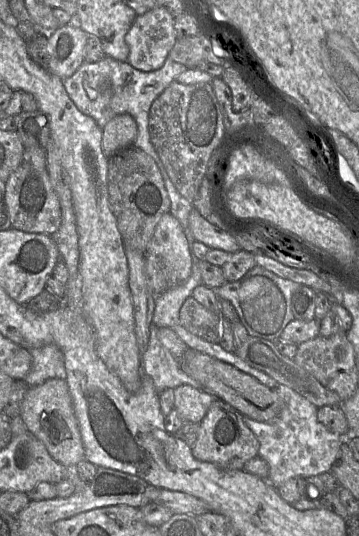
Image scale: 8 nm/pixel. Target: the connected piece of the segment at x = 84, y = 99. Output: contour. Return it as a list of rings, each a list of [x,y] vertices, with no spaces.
[[[106,56],[98,62],[84,62],[72,76],[62,80],[76,107],[83,114],[93,118],[100,128],[120,114],[127,113],[135,119],[138,132],[132,145],[150,155],[159,168],[171,203],[169,212],[180,222],[191,251],[191,246],[196,241],[189,228],[189,214],[193,209],[192,202],[181,196],[173,185],[151,143],[148,130],[149,111],[153,101],[186,69],[185,65],[175,62],[169,56],[160,69],[151,72],[137,70],[128,62]]]

